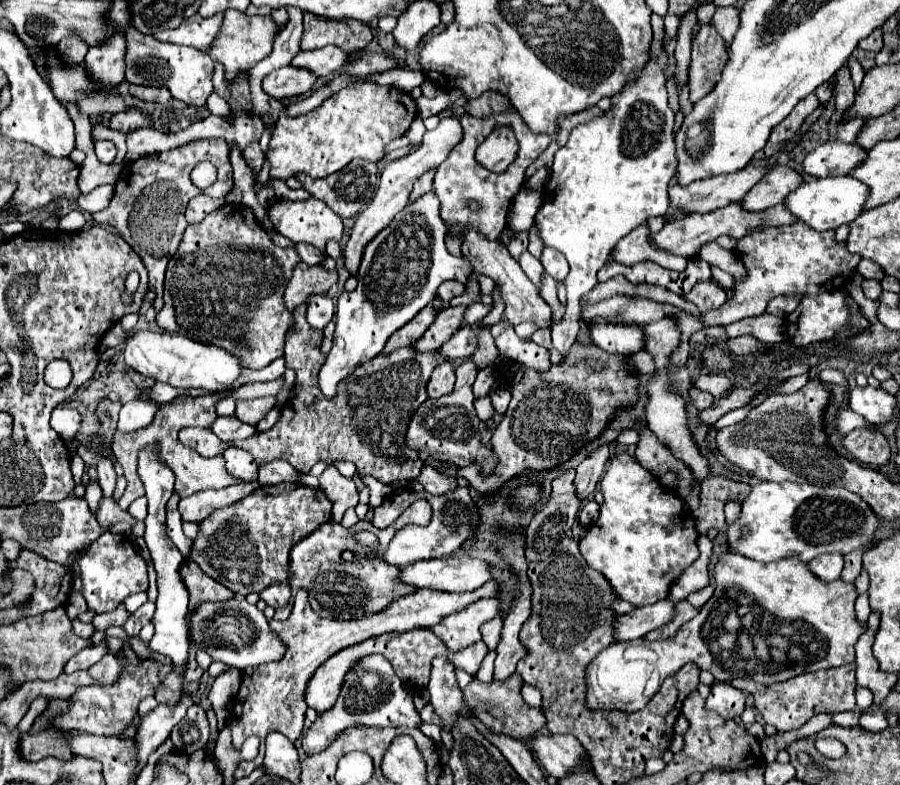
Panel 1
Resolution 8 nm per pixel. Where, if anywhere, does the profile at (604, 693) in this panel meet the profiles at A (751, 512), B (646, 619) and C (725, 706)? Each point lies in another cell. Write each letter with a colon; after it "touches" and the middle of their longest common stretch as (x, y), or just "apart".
A: touches (767, 562)
B: touches (628, 640)
C: touches (722, 680)

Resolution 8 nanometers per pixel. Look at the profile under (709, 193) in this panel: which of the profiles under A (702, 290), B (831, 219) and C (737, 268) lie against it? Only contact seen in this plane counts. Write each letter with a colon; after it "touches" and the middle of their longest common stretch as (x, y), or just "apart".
A: apart
B: apart
C: apart

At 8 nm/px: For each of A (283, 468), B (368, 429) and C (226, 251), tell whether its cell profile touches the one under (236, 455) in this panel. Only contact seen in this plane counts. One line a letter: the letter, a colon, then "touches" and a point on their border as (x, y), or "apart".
A: touches (257, 470)
B: touches (249, 452)
C: apart

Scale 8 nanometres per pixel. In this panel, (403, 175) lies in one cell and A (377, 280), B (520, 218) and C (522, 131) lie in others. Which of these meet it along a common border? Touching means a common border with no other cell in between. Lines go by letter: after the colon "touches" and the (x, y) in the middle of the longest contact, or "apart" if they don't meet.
A: touches (376, 236)
B: apart
C: touches (455, 145)

